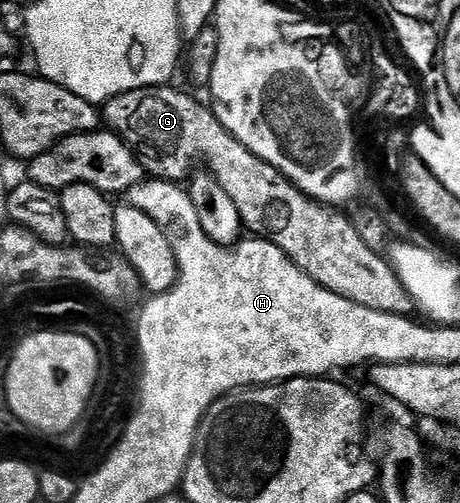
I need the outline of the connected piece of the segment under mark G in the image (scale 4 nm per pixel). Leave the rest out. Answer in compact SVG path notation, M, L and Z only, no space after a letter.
M172 88L135 89L110 98L102 106L103 124L111 132L118 134L130 148L135 149L137 157L153 178L180 183L184 176L189 176L188 161L195 157L209 161L212 164L209 165L211 172L216 174L222 187L226 187L230 199L238 203L238 215L242 215L244 228L249 234L274 243L302 272L310 275L310 279L334 291L334 295L342 295L342 299L362 303L362 307L370 307L374 311L405 315L413 312L414 302L404 290L395 269L385 258L383 261L379 257L381 254L377 250L363 241L347 216L338 217L334 214L337 212L329 206L314 200L313 197L307 197L293 181L281 175L270 163L258 159L258 155L254 155L245 145L238 143L238 139L234 139L234 135L226 131L226 127L209 106L207 109L202 102L191 101L186 94Z

